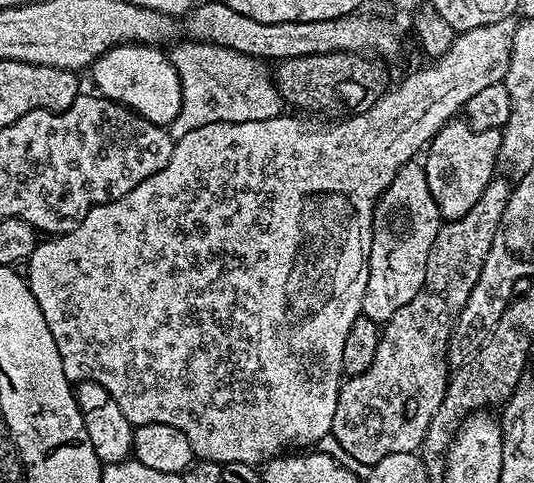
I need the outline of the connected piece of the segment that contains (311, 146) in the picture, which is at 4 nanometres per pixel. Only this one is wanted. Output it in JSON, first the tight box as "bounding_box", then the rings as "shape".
{"bounding_box":[27,17,518,464],"shape":[[[510,17],[498,20],[493,24],[483,24],[482,27],[471,28],[470,31],[458,33],[457,38],[451,44],[451,48],[443,57],[430,61],[425,64],[429,66],[415,71],[414,74],[407,75],[398,86],[396,84],[390,85],[385,94],[379,96],[379,100],[375,100],[375,104],[371,104],[371,108],[367,108],[367,112],[350,114],[340,120],[330,121],[333,122],[330,126],[312,126],[311,123],[304,122],[301,119],[304,117],[301,116],[293,116],[297,118],[282,116],[280,118],[268,118],[267,120],[251,120],[250,122],[220,122],[219,124],[207,124],[203,128],[195,128],[195,132],[187,132],[187,136],[174,141],[171,160],[162,170],[155,172],[155,176],[151,176],[147,180],[143,180],[143,184],[131,188],[131,192],[127,192],[127,196],[91,208],[91,212],[87,212],[85,219],[71,232],[58,234],[48,240],[38,241],[35,252],[29,257],[27,263],[27,269],[29,269],[27,281],[35,300],[39,304],[41,318],[47,320],[47,328],[55,340],[55,348],[59,348],[59,356],[63,360],[63,372],[69,377],[70,383],[98,382],[103,388],[107,388],[107,392],[115,400],[115,404],[119,404],[123,416],[127,416],[127,420],[134,428],[143,424],[171,424],[171,428],[179,428],[179,432],[183,432],[183,436],[187,436],[187,440],[191,440],[193,453],[201,460],[220,464],[226,462],[252,462],[257,464],[262,461],[261,454],[265,454],[264,456],[277,456],[282,452],[292,451],[294,448],[313,448],[316,447],[313,445],[320,438],[328,439],[333,428],[335,404],[339,400],[339,392],[343,381],[343,344],[346,343],[347,332],[350,331],[351,324],[354,324],[356,318],[362,315],[361,305],[363,304],[363,296],[367,292],[369,253],[371,252],[371,242],[373,240],[373,216],[377,212],[377,201],[381,199],[381,194],[389,187],[391,180],[395,180],[399,168],[403,168],[408,162],[414,161],[418,157],[416,154],[419,153],[418,155],[420,155],[433,141],[433,137],[462,113],[463,107],[471,100],[471,96],[478,95],[483,88],[490,87],[491,84],[505,81],[508,61],[511,60],[512,37],[515,36],[517,25],[518,23]]]}

